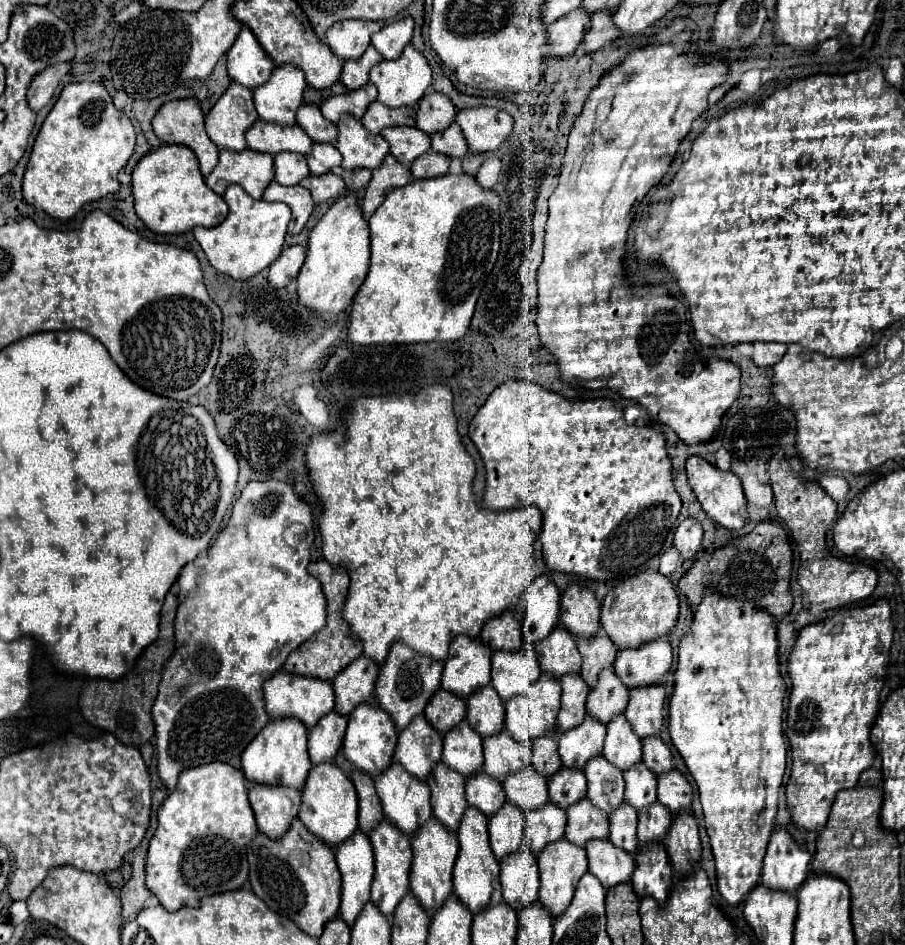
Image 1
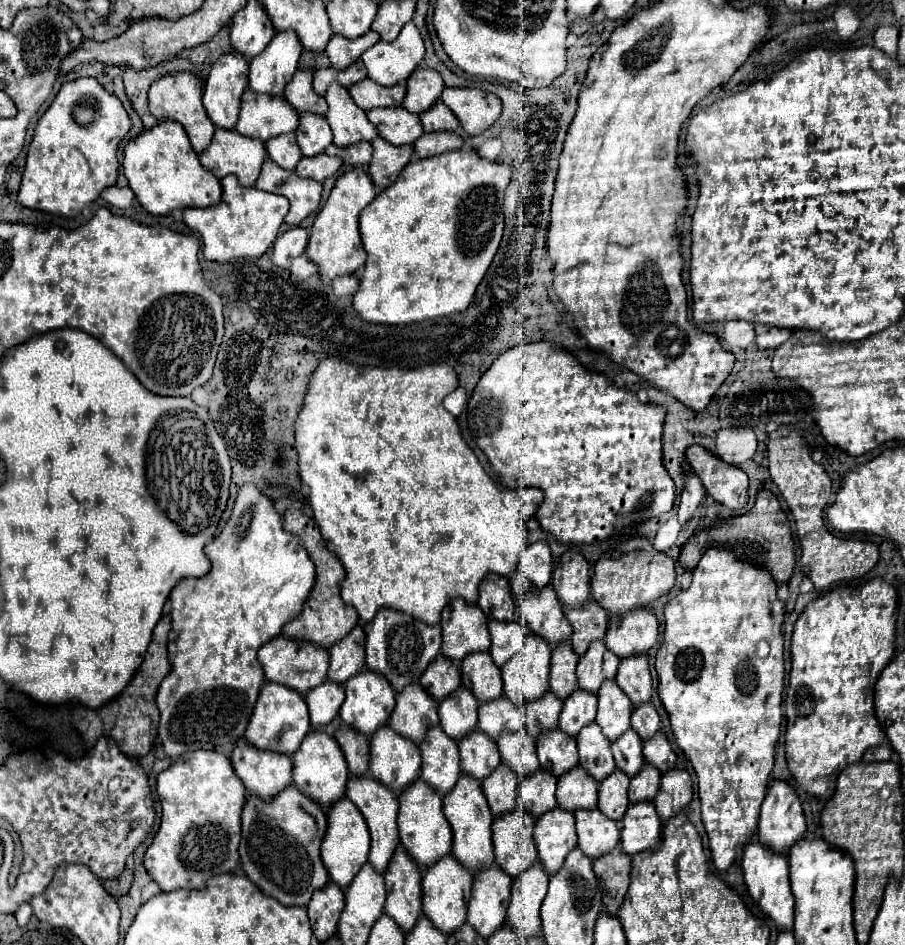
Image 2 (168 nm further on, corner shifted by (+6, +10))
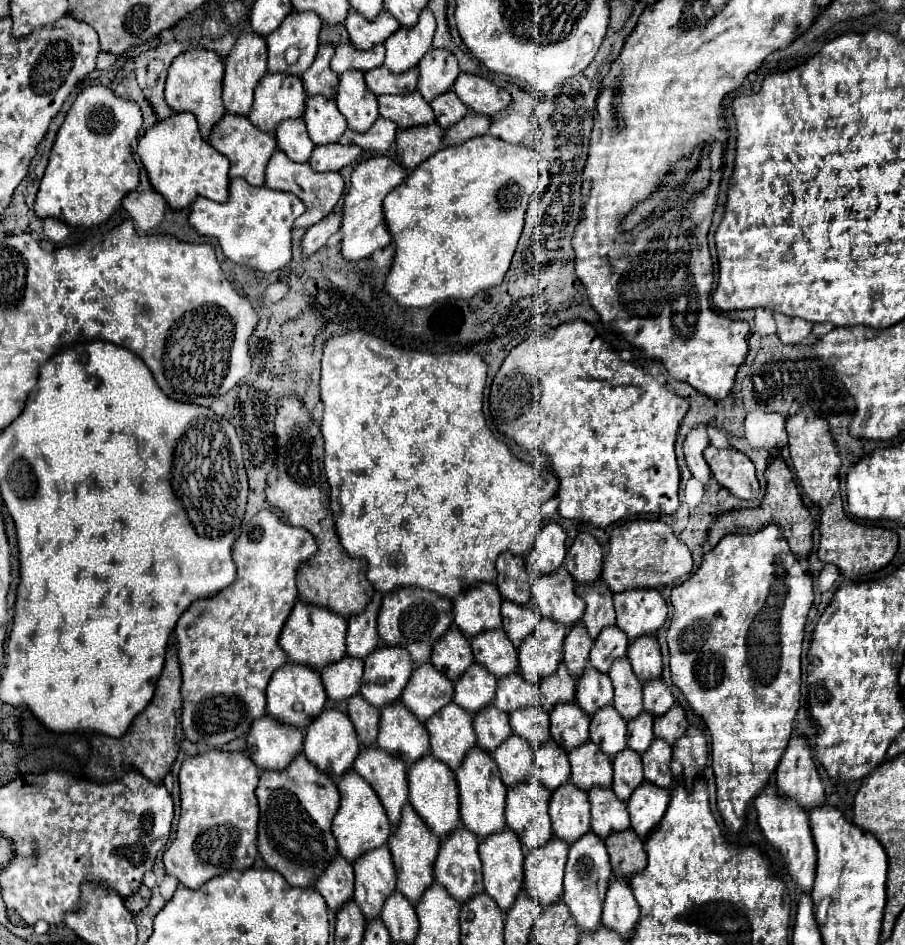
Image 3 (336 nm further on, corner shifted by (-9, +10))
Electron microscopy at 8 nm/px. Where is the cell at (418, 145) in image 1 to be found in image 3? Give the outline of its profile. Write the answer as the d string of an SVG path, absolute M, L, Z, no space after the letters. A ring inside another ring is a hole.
M416 90L412 94L382 94L378 98L380 114L392 122L396 122L400 128L420 126L420 124L432 124L434 112L428 102L424 102L422 94Z

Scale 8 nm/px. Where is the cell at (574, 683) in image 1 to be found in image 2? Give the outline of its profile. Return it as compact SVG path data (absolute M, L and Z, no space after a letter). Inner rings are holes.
M569 642L557 646L551 654L549 686L559 700L567 700L577 690L577 676L575 676L577 662L579 656L573 652Z

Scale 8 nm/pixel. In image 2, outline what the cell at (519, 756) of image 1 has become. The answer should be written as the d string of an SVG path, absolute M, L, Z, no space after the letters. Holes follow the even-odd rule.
M507 698L485 702L479 706L477 728L491 740L497 740L501 732L521 732L525 728L525 714Z

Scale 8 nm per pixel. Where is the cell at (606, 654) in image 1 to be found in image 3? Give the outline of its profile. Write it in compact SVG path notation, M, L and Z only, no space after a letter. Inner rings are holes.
M594 582L594 586L578 586L576 594L584 598L586 610L584 610L584 624L588 628L590 638L594 640L604 626L614 626L616 624L616 614L612 606L612 590L604 586L604 582Z

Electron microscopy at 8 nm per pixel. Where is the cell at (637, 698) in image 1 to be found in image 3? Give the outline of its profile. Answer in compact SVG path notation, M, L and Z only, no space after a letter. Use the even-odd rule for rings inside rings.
M638 638L636 642L630 642L628 660L640 682L660 678L662 674L662 656L656 638Z

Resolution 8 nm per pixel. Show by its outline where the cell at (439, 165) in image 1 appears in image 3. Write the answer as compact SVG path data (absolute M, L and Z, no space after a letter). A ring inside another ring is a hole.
M468 112L460 122L456 122L454 126L450 126L448 130L444 130L444 144L452 146L452 144L462 144L470 138L488 134L492 120L484 114L476 114L476 112Z

